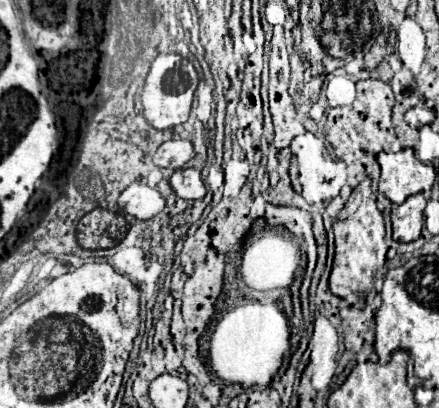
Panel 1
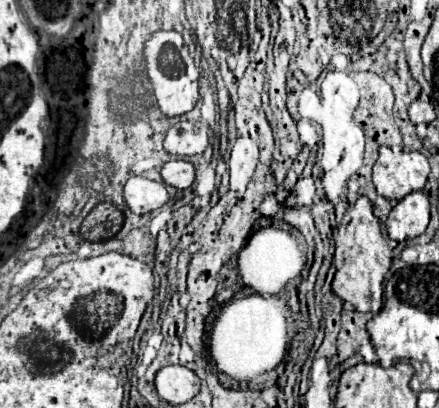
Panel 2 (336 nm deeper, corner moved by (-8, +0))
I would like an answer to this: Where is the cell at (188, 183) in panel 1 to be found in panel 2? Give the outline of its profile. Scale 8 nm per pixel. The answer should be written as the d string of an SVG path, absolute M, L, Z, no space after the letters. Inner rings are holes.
M168 160L162 166L160 176L162 176L164 184L170 184L170 186L174 186L178 190L184 190L184 188L192 186L196 170L188 160Z

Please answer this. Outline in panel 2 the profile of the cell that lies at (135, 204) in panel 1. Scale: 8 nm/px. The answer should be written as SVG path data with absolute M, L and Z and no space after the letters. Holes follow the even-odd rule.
M134 176L124 184L124 198L128 208L134 214L148 214L168 202L168 192L164 184L158 184L154 180Z

